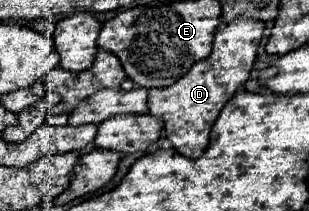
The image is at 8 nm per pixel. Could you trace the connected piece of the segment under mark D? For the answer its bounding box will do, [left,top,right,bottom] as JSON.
[148,16,262,158]

